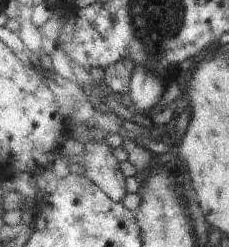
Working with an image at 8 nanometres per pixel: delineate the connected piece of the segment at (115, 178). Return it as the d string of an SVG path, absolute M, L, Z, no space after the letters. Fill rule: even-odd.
M107 139L90 141L85 154L85 176L96 181L113 200L122 201L130 193L128 177L121 170L119 158L113 154L114 148Z

